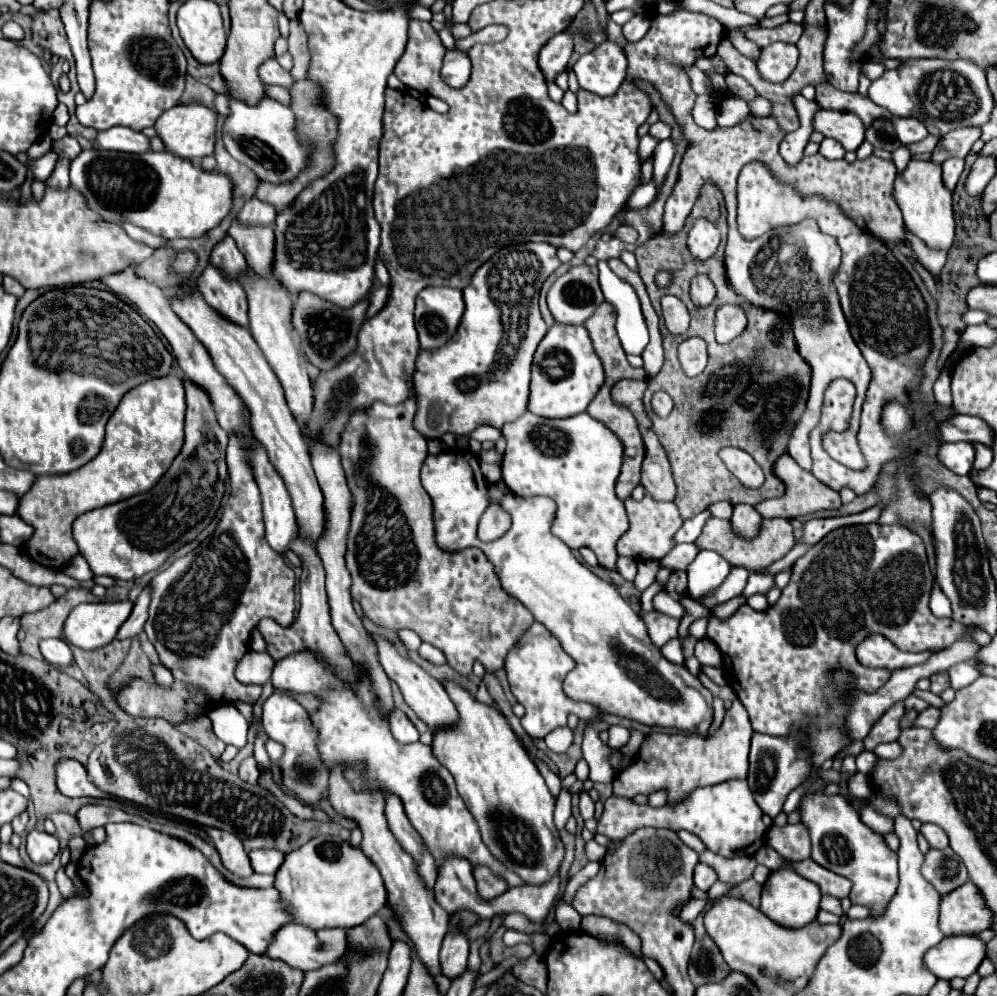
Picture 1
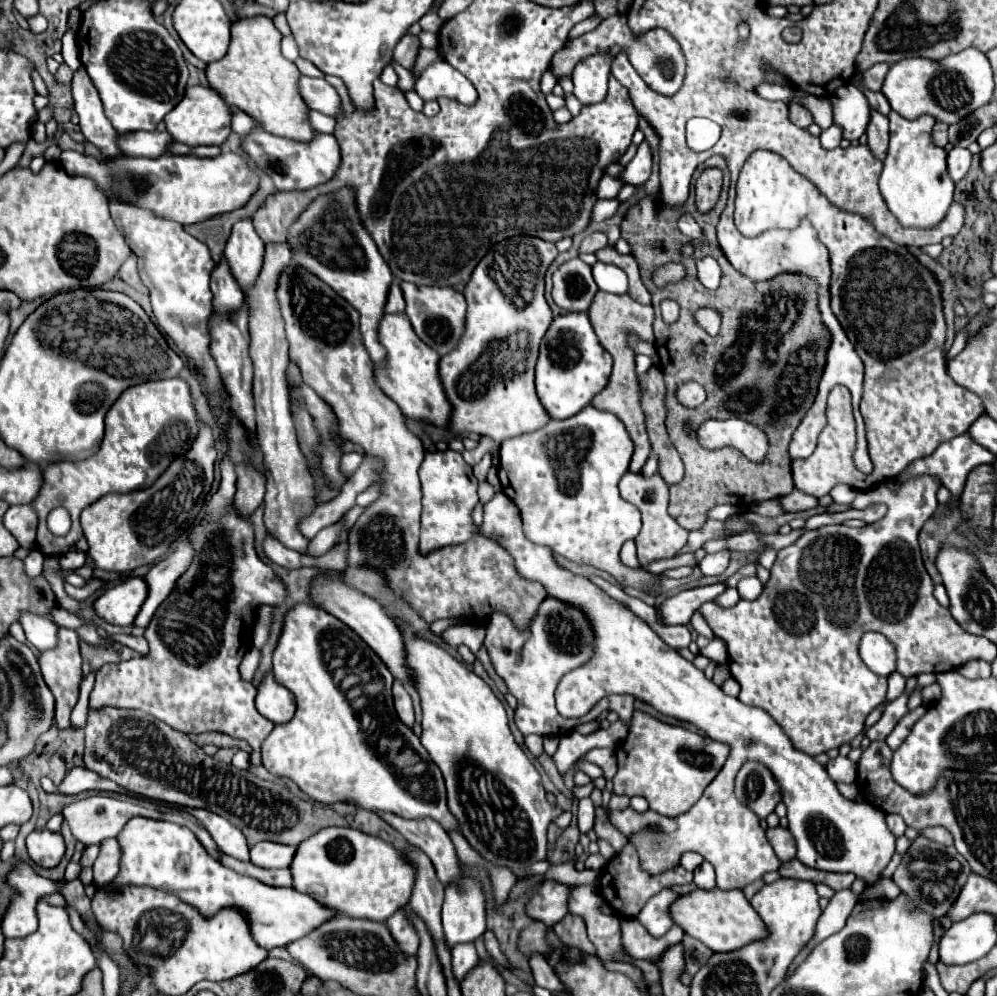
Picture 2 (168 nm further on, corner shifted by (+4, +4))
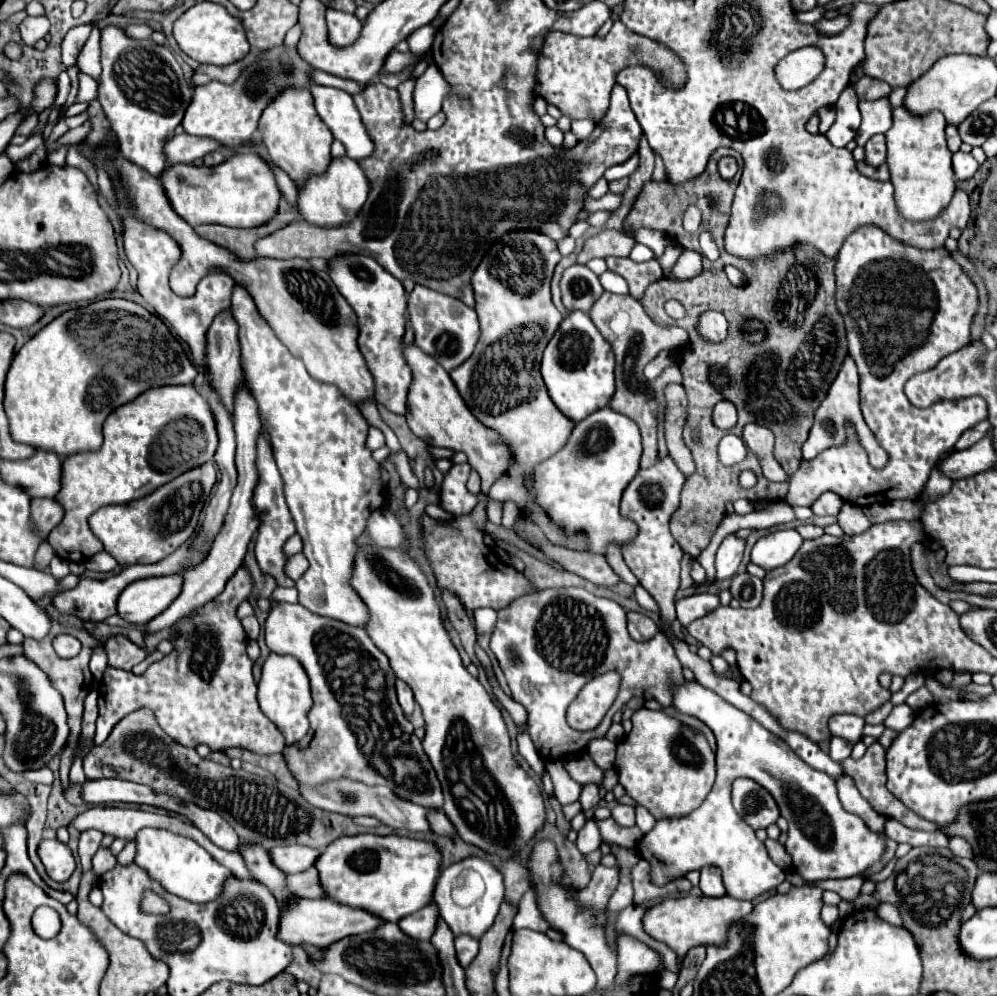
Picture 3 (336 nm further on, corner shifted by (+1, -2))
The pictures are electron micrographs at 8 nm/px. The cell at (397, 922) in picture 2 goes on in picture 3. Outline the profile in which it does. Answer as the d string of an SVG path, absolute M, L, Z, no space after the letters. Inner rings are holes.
M431 902L429 906L417 910L417 914L409 914L399 920L399 926L405 934L411 938L421 938L421 940L431 940L435 928L439 922L439 910L437 904Z

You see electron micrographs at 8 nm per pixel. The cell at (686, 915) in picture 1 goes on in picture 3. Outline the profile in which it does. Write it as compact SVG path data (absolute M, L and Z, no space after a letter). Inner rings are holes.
M621 936L619 938L619 976L617 980L627 980L629 974L637 972L663 972L659 954L655 954L649 946L643 942L631 938L631 936Z

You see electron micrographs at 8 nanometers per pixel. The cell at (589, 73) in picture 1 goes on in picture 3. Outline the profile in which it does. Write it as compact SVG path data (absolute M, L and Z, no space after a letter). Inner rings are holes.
M577 120L571 124L571 132L575 134L577 142L583 142L583 140L589 140L591 132L595 128L595 122L593 120Z

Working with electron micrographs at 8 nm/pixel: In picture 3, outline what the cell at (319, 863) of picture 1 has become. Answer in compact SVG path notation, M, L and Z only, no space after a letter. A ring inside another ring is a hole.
M345 836L327 846L315 862L325 894L341 904L367 908L385 922L399 922L433 900L441 872L441 852L435 844L405 836Z

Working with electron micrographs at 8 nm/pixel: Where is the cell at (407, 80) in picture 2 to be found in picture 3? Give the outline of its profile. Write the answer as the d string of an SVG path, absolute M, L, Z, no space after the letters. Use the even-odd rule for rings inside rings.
M393 50L386 58L384 62L384 68L387 72L397 73L402 71L407 66L417 65L420 61L426 58L426 54L421 56L415 56L410 51L401 53L397 50Z

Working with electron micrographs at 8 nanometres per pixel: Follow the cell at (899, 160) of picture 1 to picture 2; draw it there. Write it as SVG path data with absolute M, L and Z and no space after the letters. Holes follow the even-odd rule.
M872 108L870 122L868 122L868 146L876 156L886 156L888 154L888 144L890 144L890 134L888 134L888 116L882 116L878 110Z

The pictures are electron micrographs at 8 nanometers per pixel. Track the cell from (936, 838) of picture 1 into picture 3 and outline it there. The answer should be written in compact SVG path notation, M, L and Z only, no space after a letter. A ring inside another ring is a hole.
M961 836L951 838L951 840L949 840L949 848L953 850L953 854L957 854L957 856L961 856L961 858L973 858L973 848L971 848L971 844L969 844L965 838L961 838Z

